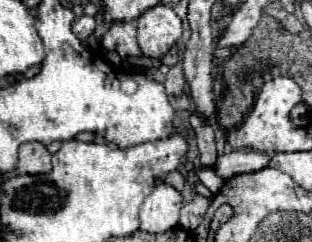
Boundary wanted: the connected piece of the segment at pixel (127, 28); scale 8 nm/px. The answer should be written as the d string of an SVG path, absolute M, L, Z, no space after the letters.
M114 21L108 33L102 37L102 45L106 51L118 51L118 55L142 55L136 43L136 21Z

